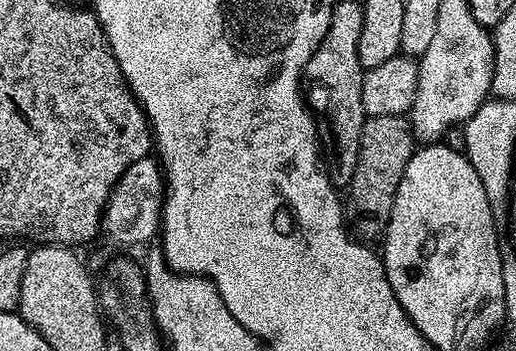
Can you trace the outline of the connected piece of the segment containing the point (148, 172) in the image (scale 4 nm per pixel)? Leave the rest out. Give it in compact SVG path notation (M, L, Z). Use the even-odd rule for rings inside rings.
M148 156L129 164L117 180L107 209L103 214L102 229L115 242L123 246L139 246L158 235L163 221L163 200L165 197L165 175L162 165L154 157Z

